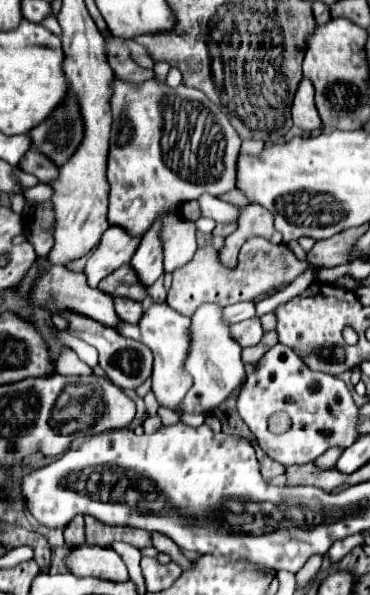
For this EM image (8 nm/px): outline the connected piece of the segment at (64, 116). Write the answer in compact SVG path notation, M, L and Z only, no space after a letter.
M69 92L65 104L55 110L55 116L39 124L39 128L33 128L29 136L35 148L47 154L57 166L63 166L63 162L79 146L79 140L83 136L83 122L75 94Z

